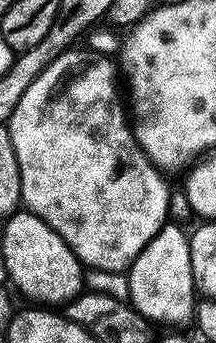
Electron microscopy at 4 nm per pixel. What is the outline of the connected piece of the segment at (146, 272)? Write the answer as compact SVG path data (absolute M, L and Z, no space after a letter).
M164 225L145 245L145 249L131 262L129 280L131 285L132 307L145 316L152 324L158 323L187 323L196 314L195 299L197 288L193 277L191 264L191 245L188 232L179 227Z

